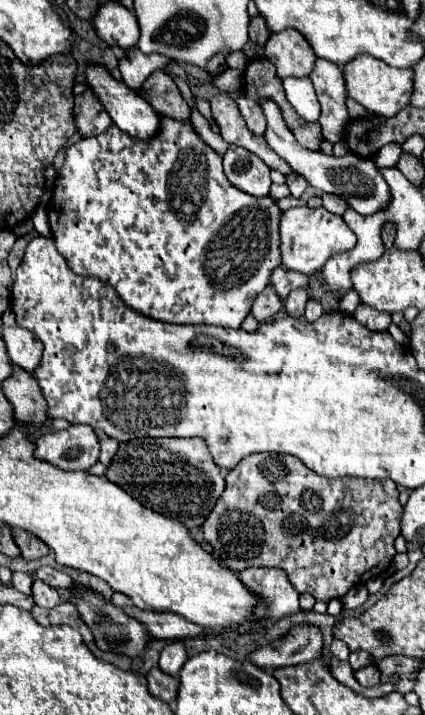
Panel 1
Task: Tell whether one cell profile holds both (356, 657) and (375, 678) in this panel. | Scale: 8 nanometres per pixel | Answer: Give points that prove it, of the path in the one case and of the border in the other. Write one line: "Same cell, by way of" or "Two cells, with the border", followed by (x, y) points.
Two cells, with the border (354, 671), (360, 670), (365, 666), (370, 666), (371, 664), (376, 664)

